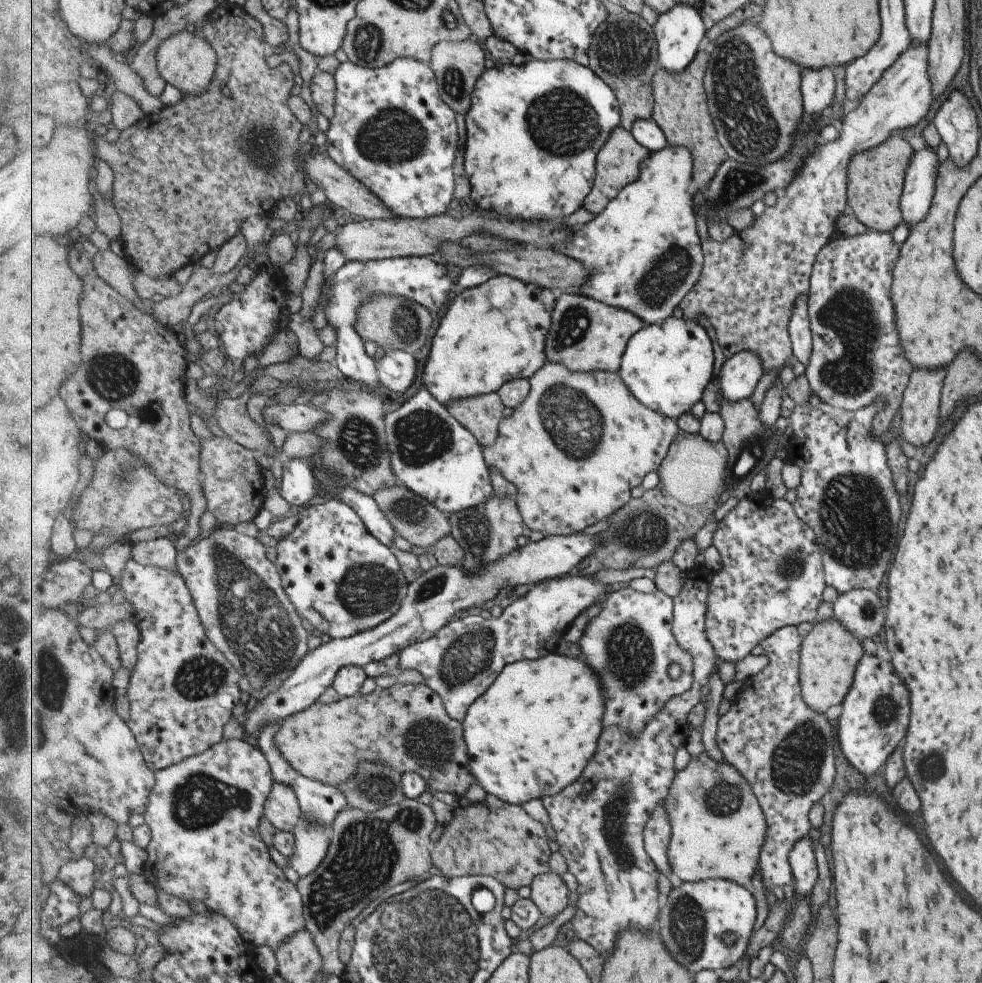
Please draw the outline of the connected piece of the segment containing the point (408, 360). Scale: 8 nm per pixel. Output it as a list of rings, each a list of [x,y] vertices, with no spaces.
[[[387,351],[377,362],[380,382],[387,389],[403,394],[413,386],[417,378],[417,360],[411,353]]]

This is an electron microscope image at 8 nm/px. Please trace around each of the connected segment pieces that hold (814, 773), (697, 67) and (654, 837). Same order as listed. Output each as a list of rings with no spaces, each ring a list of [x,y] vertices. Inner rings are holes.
[[[791,625],[776,630],[761,644],[755,646],[750,655],[767,656],[768,665],[752,676],[751,687],[748,687],[744,694],[735,696],[730,709],[719,716],[718,722],[717,740],[725,760],[738,768],[749,784],[752,784],[768,818],[768,840],[760,854],[760,870],[766,894],[771,893],[771,888],[775,886],[785,887],[792,882],[789,851],[796,840],[809,832],[807,812],[830,789],[831,778],[835,776],[835,768],[831,764],[831,748],[837,744],[833,728],[825,720],[825,715],[809,708],[805,700],[801,700],[802,694],[799,694],[799,644],[802,644],[802,640],[795,627]]]
[[[701,47],[696,59],[680,73],[672,73],[659,67],[653,79],[656,104],[652,118],[665,131],[669,145],[686,146],[695,154],[694,182],[705,190],[727,158],[725,148],[719,142],[716,122],[708,105],[704,78],[707,76],[711,53]]]
[[[665,803],[653,811],[652,818],[646,825],[644,839],[649,856],[660,872],[669,878],[675,876],[668,855],[668,848],[672,842],[672,824]]]

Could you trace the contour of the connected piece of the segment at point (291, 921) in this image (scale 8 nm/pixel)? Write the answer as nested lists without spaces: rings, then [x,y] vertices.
[[[238,737],[223,739],[197,756],[156,771],[156,788],[143,815],[151,832],[143,871],[149,882],[157,890],[166,890],[186,901],[201,901],[208,910],[228,916],[247,942],[257,947],[267,945],[273,950],[307,930],[300,888],[273,860],[260,831],[264,806],[274,782],[268,757],[258,746]]]

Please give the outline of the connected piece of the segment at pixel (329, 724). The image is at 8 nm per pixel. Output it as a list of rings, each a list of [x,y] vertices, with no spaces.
[[[397,683],[386,689],[378,688],[377,692],[372,692],[370,695],[358,695],[352,697],[342,697],[334,703],[321,704],[313,703],[309,708],[297,714],[288,716],[281,727],[280,732],[276,736],[276,743],[281,749],[281,752],[285,755],[285,758],[296,768],[297,772],[300,772],[303,776],[312,778],[313,780],[319,780],[322,783],[332,784],[338,787],[343,782],[349,780],[349,776],[354,776],[357,770],[360,768],[360,764],[364,761],[371,761],[372,763],[379,763],[380,765],[386,765],[389,768],[398,770],[405,773],[419,773],[425,777],[428,782],[429,790],[433,792],[449,792],[455,795],[457,798],[463,796],[465,792],[469,792],[469,788],[473,786],[473,782],[477,781],[477,777],[472,773],[470,769],[470,754],[468,749],[468,742],[464,737],[464,726],[462,721],[455,720],[446,709],[446,704],[429,685],[415,685],[407,683],[406,685]]]

